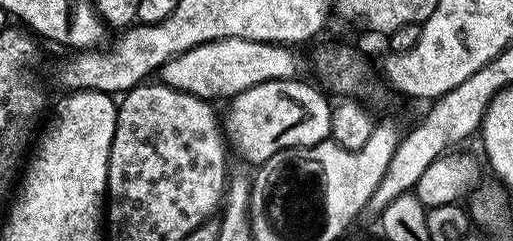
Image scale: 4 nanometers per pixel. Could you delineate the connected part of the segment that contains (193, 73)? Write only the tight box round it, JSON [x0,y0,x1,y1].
[158,39,301,101]

